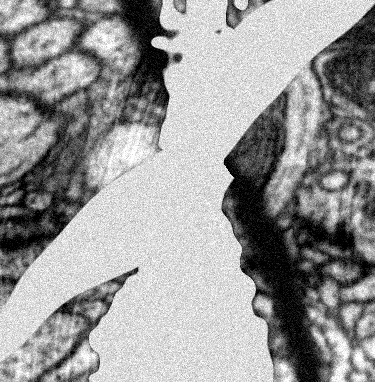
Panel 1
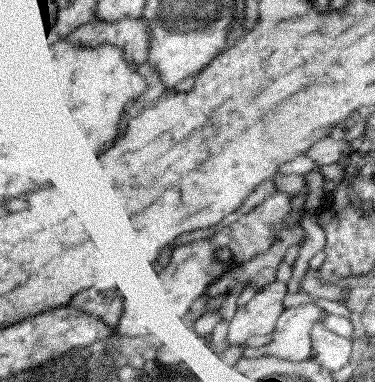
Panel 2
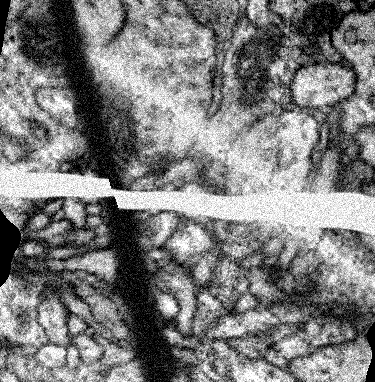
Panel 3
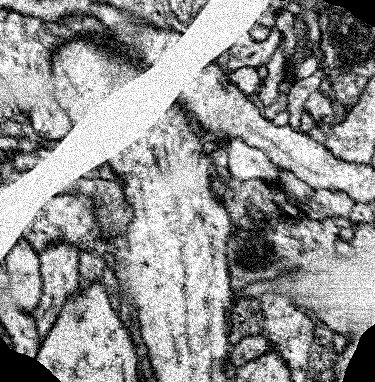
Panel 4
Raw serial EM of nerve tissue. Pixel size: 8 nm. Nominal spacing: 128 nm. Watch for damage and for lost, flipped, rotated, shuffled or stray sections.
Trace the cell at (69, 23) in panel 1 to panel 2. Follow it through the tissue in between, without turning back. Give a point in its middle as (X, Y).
(125, 0)

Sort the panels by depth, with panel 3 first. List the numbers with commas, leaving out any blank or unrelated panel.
3, 1, 4, 2

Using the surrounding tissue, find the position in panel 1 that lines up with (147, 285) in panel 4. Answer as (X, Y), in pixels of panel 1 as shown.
(96, 149)

